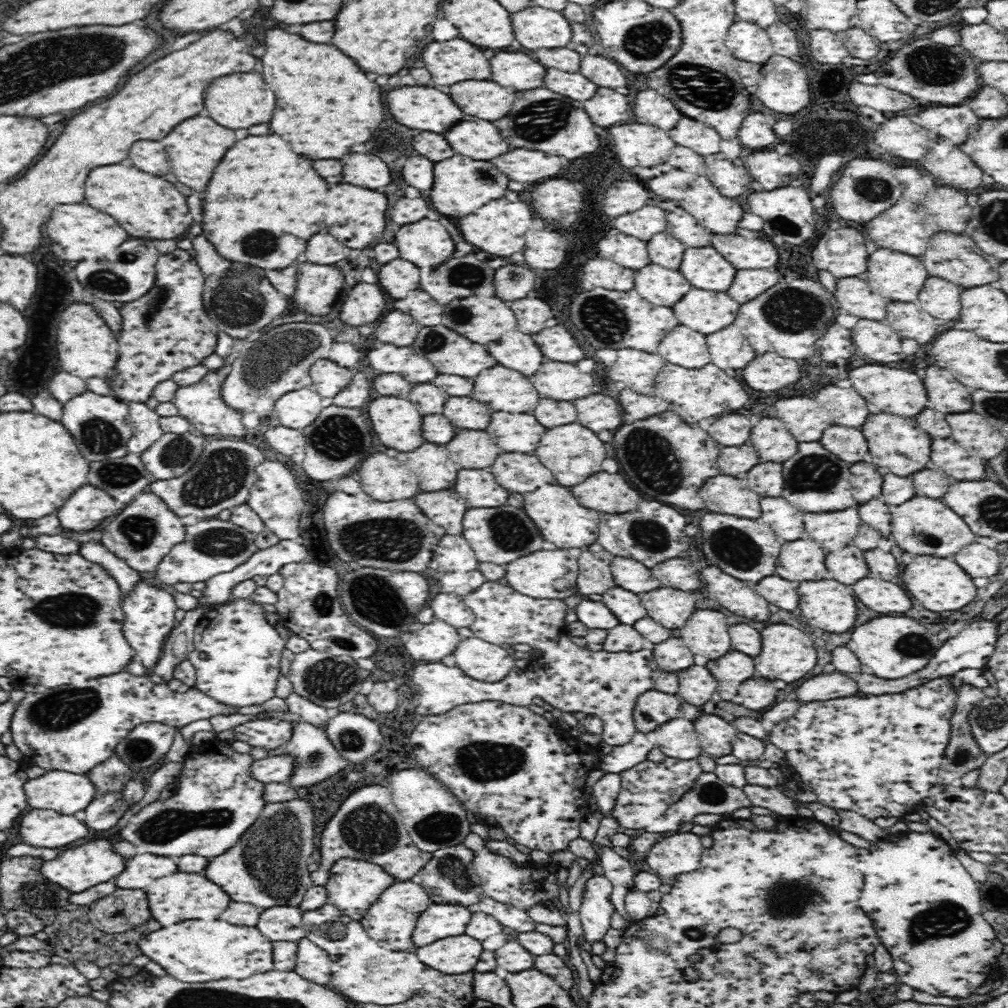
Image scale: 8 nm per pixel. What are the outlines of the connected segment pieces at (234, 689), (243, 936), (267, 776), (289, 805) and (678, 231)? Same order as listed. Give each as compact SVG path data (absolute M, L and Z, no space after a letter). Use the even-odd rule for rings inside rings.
M233 599L231 604L206 610L195 628L194 650L188 660L196 668L196 689L218 703L236 709L258 706L275 698L284 639L264 618L264 609L251 599ZM200 652L207 655L200 658Z
M186 920L172 926L161 927L138 942L143 954L162 965L168 975L189 983L224 980L224 978L246 978L274 970L272 964L272 941L258 928L236 926L224 920L200 922Z
M272 756L262 758L250 764L250 777L264 784L286 783L294 768L294 758L290 756Z
M304 799L268 803L259 818L238 842L224 854L214 857L206 866L206 878L224 888L234 902L246 902L267 909L273 906L299 907L314 881L306 860L314 846L314 812Z
M680 207L674 212L667 212L665 232L677 238L686 247L708 247L711 244L712 235L697 222L696 218Z

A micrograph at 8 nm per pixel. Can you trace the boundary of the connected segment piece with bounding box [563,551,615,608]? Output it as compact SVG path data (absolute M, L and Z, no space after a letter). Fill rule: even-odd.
M584 551L577 561L579 568L576 594L566 596L563 600L568 608L576 608L590 594L602 594L615 586L610 568L611 560L594 558L589 551Z

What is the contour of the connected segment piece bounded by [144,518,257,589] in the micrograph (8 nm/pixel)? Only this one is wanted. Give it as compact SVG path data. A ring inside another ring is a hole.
M200 519L194 525L185 526L184 542L170 549L158 563L156 574L152 578L144 579L144 583L163 589L162 586L176 586L181 582L206 582L216 574L230 572L246 562L257 551L254 538L256 534L241 526L235 526L230 520Z

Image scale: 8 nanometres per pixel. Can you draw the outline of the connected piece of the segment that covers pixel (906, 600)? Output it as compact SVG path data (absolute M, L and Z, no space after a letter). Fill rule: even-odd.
M876 576L860 578L851 584L856 598L860 598L868 608L878 610L882 614L890 612L906 612L912 608L910 596L896 584L880 580Z

